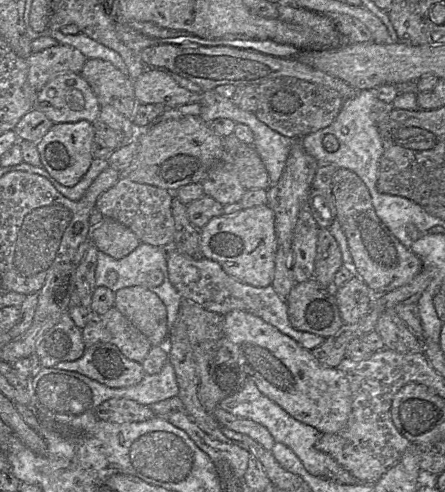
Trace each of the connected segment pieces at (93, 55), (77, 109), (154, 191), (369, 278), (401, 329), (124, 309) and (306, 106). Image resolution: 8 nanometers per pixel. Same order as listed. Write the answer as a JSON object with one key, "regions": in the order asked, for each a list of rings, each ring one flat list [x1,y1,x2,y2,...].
{"regions":[[[29,24,26,25,26,32,31,40,42,36,51,37,61,44,78,49,87,59,102,59,108,61,123,73,127,73,127,67,122,57,116,51,93,40,84,33,80,32,77,35,65,35,60,30,53,31,50,29,46,29,42,32,35,32]],[[66,72,53,77,38,92,34,109,43,112,54,124,99,120,101,106,87,81,79,74]],[[122,175,117,183,103,193,95,208,105,218,111,218,131,229,141,243,170,248,174,243,175,223,172,215,172,201,175,195,165,189,139,184]],[[337,169,332,180,336,219,346,236,354,271,373,295,382,295,408,284,423,270,421,259,406,248,376,214,369,190,348,169]],[[395,310,383,312,375,331,382,337,387,349,406,354,423,353,423,343,405,325]],[[142,286,126,287,115,292,114,307,149,339,152,347,166,346,167,308,159,296]],[[297,78,270,79,257,85,256,117,275,132,291,139,303,137,331,125,344,99,333,89]]]}

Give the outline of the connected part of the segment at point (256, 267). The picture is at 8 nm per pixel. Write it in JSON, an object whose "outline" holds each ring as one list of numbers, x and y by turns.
{"outline":[[269,205,242,209,232,216,212,218,200,229,199,243,204,258,218,262,229,276,241,283,257,288,272,285,277,238,275,215]]}

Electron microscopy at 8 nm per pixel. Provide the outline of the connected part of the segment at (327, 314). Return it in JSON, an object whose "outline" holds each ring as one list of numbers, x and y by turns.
{"outline":[[314,278,296,283,285,301,291,326,298,331,312,333,325,339,336,335,345,325,336,302,336,289,334,286,326,287]]}

